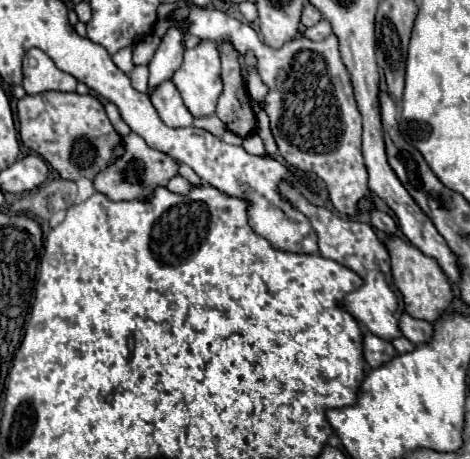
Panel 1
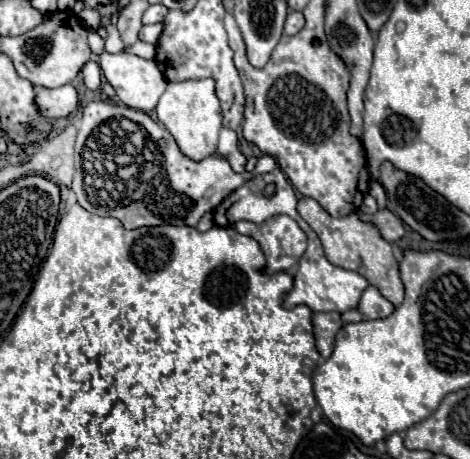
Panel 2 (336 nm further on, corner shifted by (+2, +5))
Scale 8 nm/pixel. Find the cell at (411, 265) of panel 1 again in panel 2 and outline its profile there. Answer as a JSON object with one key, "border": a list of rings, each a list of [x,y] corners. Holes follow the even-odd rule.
{"border":[[[300,197],[298,199],[298,213],[314,229],[314,233],[322,241],[326,259],[332,265],[338,265],[342,269],[350,269],[350,271],[360,273],[392,305],[400,305],[400,301],[404,299],[404,285],[402,285],[400,275],[398,275],[398,259],[394,257],[394,253],[390,249],[390,243],[386,243],[380,237],[376,227],[372,227],[368,223],[362,223],[356,213],[334,219],[322,209],[322,205],[316,199],[310,199],[310,197]]]}

